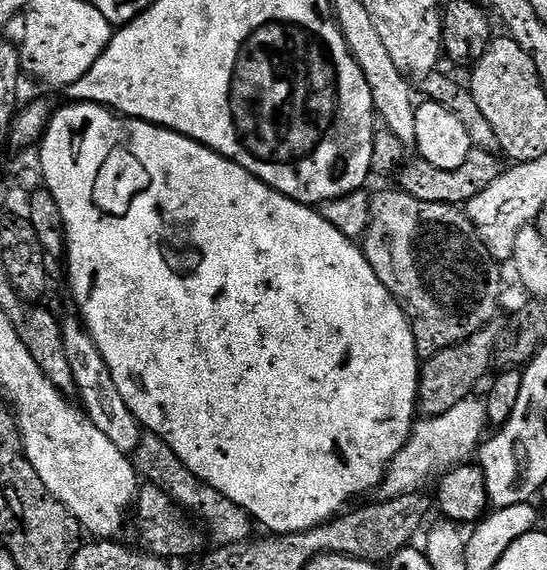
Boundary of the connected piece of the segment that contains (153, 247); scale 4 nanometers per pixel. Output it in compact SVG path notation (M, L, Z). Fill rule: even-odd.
M70 102L65 105L59 110L57 107L51 113L46 132L40 139L40 147L42 146L40 169L45 189L50 191L56 204L60 204L60 216L66 225L64 262L70 265L70 290L74 293L74 302L82 309L81 321L89 330L90 338L96 344L96 348L104 356L108 364L108 372L112 372L112 380L116 380L116 388L120 388L120 396L124 396L124 404L128 404L130 411L149 433L155 434L157 438L163 438L169 444L172 452L176 452L176 456L182 461L182 465L187 466L201 482L207 482L213 490L236 503L257 525L259 522L260 525L267 526L270 534L295 534L323 526L331 518L337 518L343 513L351 505L349 502L353 498L358 498L369 490L377 491L382 485L382 478L391 460L408 440L410 430L416 421L420 359L405 309L391 296L388 288L384 288L384 284L368 264L366 255L351 239L336 232L336 228L332 228L332 224L328 224L328 220L324 220L317 209L294 202L291 198L285 198L283 194L276 192L271 186L265 186L259 178L240 168L240 164L220 156L216 151L201 146L199 142L194 142L183 134L178 134L174 130L165 130L163 126L153 126L151 122L142 122L139 118L125 117L107 107L97 106L95 102Z

